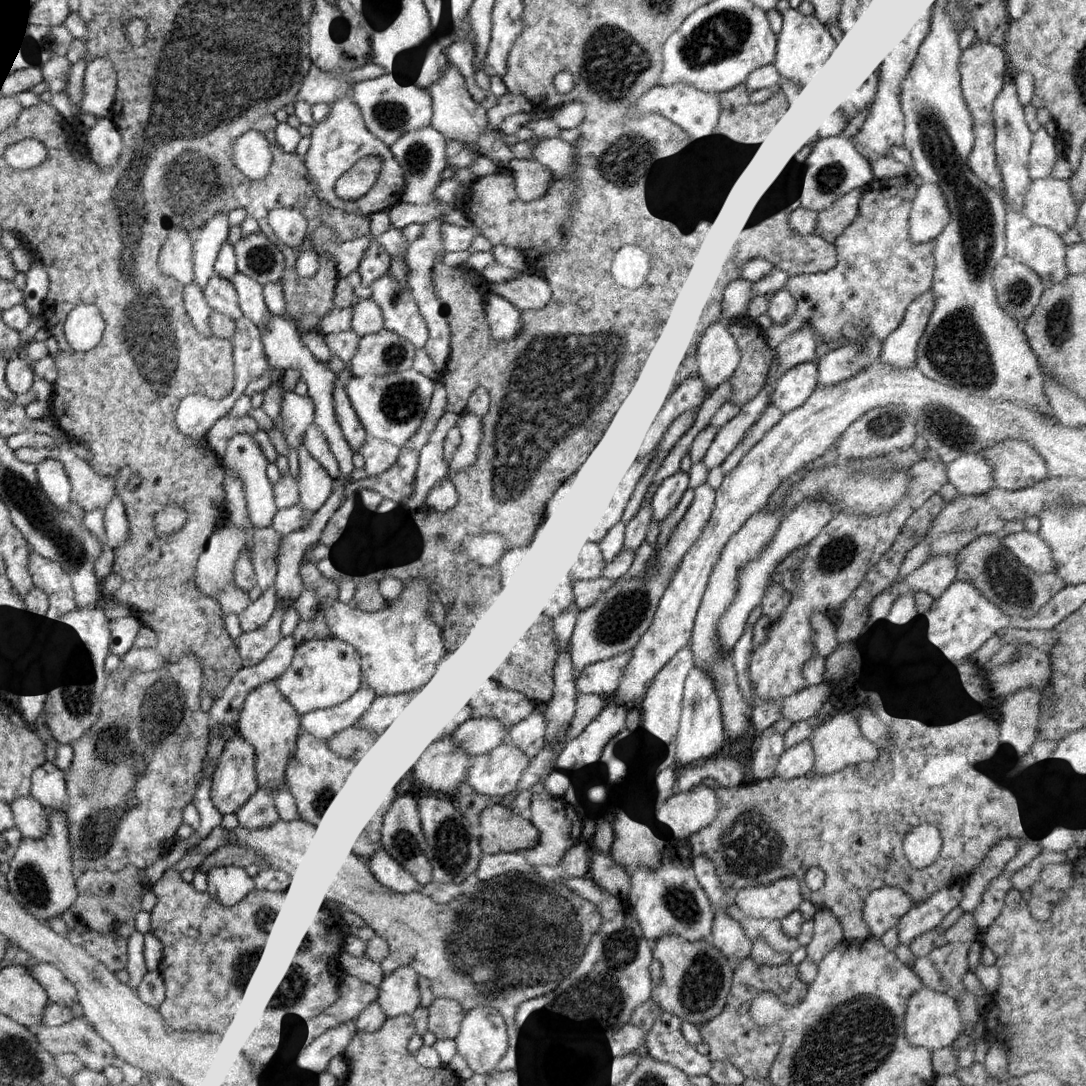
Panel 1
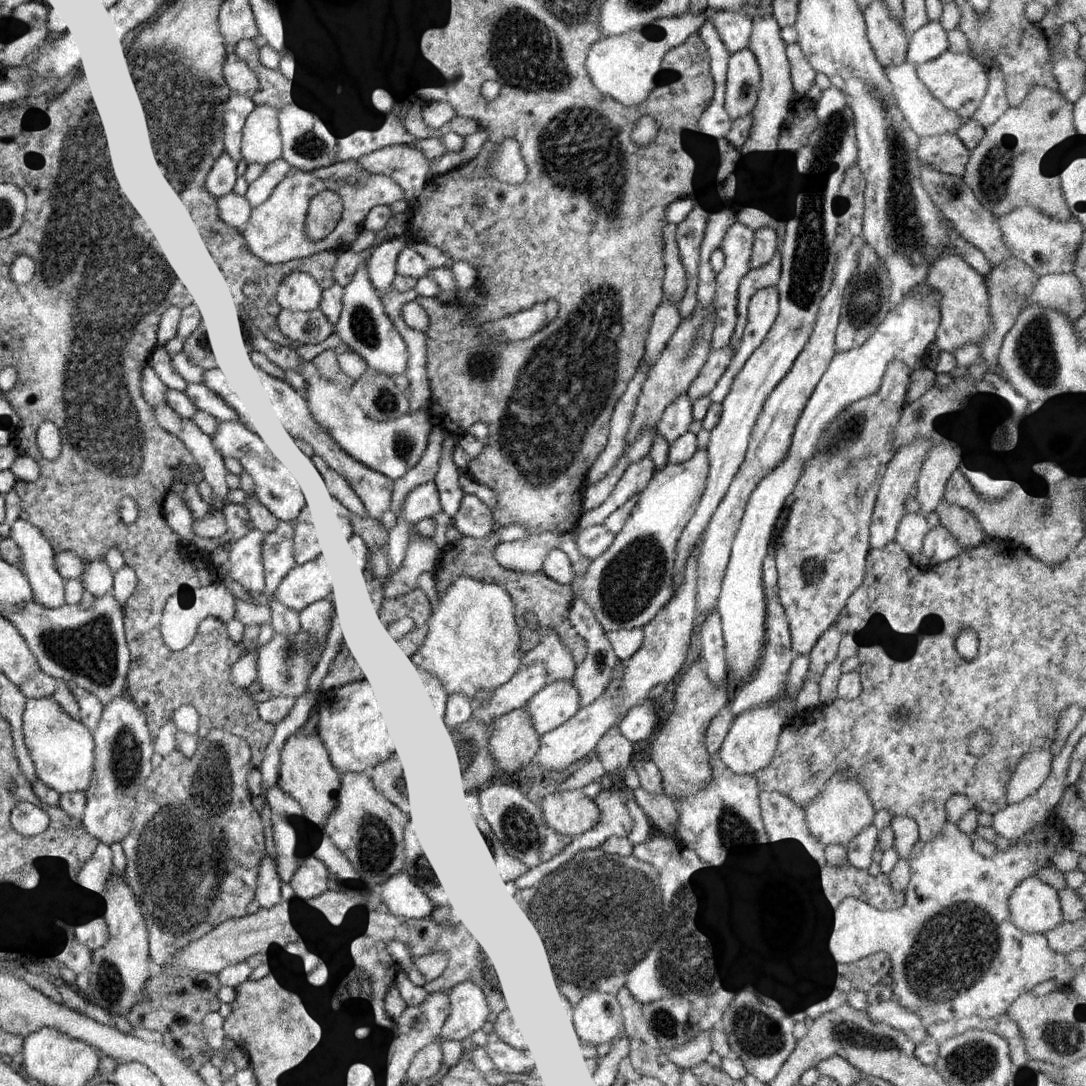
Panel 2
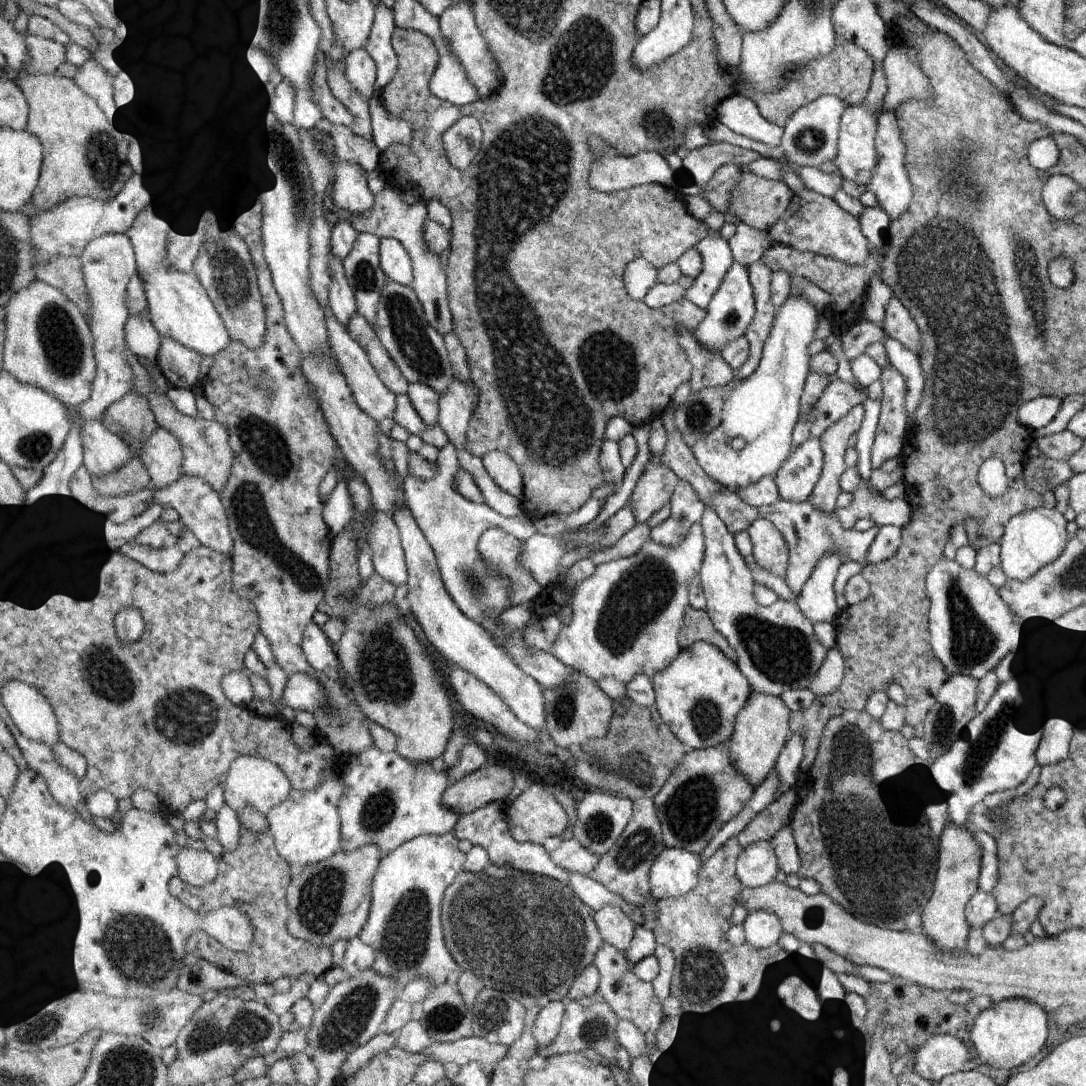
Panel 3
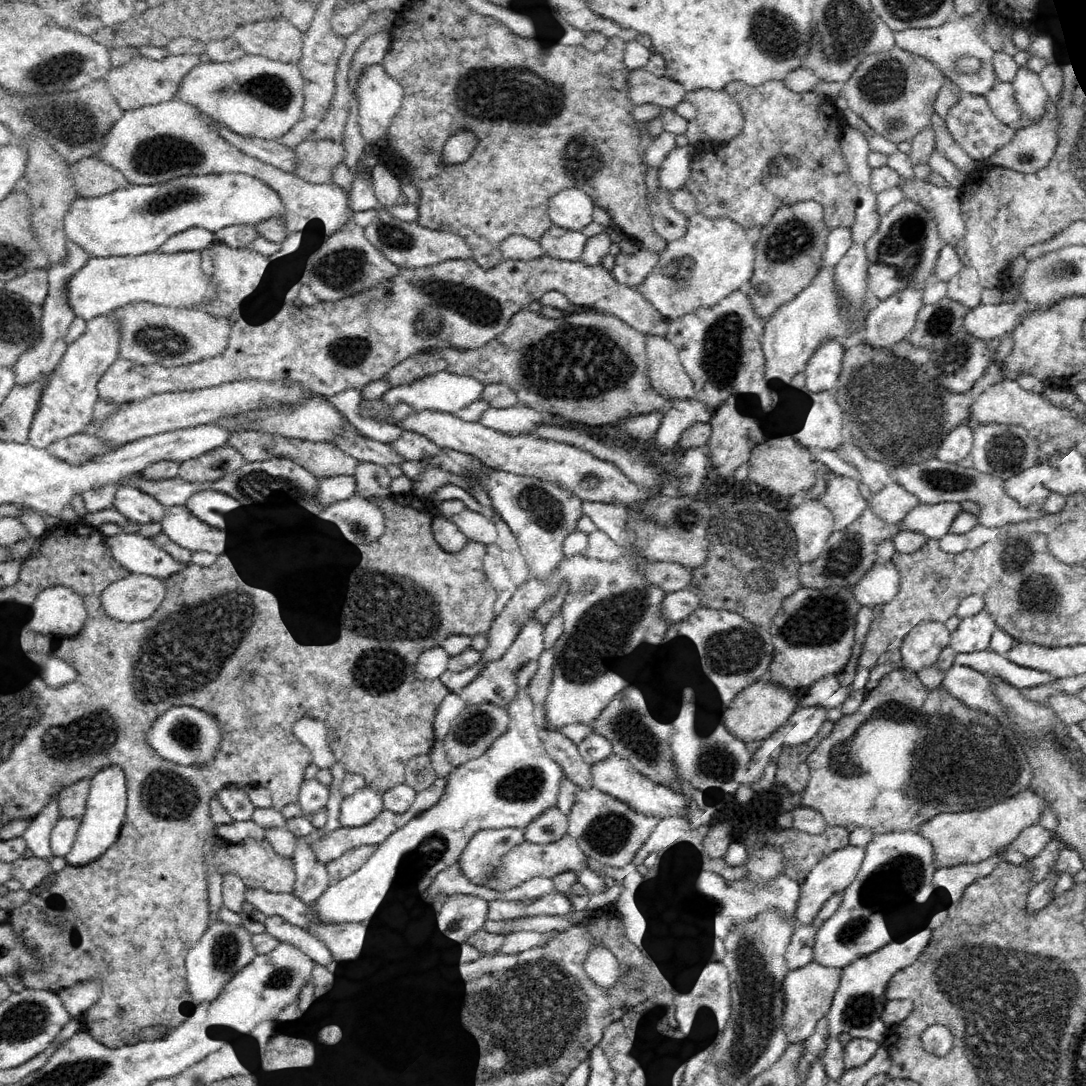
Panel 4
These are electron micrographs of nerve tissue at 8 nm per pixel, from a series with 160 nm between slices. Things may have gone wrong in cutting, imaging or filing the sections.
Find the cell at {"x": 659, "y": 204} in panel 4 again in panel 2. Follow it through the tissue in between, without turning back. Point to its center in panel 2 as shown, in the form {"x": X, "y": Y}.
{"x": 844, "y": 809}

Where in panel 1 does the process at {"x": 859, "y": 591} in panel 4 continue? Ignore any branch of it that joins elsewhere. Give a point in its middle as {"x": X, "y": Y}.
{"x": 384, "y": 868}

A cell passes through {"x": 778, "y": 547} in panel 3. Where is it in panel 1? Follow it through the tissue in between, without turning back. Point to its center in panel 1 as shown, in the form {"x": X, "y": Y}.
{"x": 315, "y": 486}

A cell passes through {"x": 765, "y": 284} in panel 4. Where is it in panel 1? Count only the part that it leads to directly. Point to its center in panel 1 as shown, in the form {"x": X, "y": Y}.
{"x": 691, "y": 981}

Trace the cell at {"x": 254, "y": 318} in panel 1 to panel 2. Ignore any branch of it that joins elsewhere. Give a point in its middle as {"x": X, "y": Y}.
{"x": 279, "y": 402}

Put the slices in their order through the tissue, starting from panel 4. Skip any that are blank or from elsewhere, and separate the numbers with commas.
4, 3, 2, 1

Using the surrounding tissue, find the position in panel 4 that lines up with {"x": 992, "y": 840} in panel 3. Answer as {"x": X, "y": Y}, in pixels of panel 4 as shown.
{"x": 978, "y": 866}

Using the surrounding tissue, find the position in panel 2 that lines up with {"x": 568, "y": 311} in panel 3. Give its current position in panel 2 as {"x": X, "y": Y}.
{"x": 532, "y": 304}

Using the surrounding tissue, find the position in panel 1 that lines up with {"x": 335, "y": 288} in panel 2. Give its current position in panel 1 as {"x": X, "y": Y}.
{"x": 372, "y": 239}

